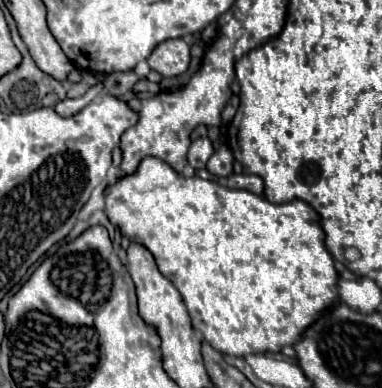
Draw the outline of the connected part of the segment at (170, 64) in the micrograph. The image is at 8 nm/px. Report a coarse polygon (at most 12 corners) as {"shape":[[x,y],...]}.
{"shape":[[161,42],[147,62],[161,76],[187,70],[189,44]]}

